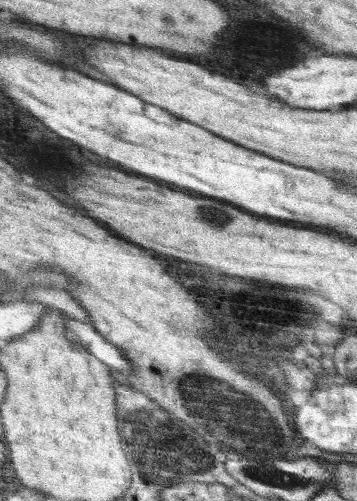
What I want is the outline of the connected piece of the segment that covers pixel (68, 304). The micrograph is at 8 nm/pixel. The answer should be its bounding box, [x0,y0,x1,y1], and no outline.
[22,286,91,326]

